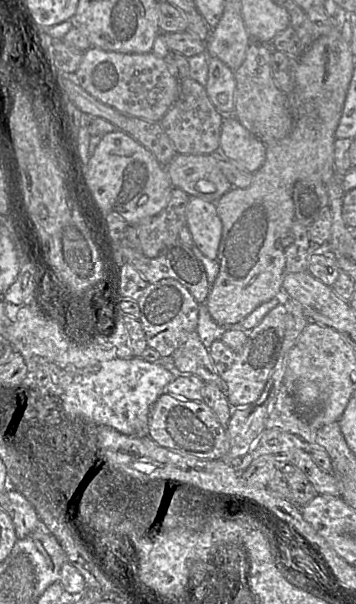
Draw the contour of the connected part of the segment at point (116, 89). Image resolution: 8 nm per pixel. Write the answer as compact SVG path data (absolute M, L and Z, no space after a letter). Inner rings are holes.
M91 46L83 52L74 74L79 85L100 102L146 121L159 122L179 94L179 80L170 73L164 59L152 52L119 53Z

